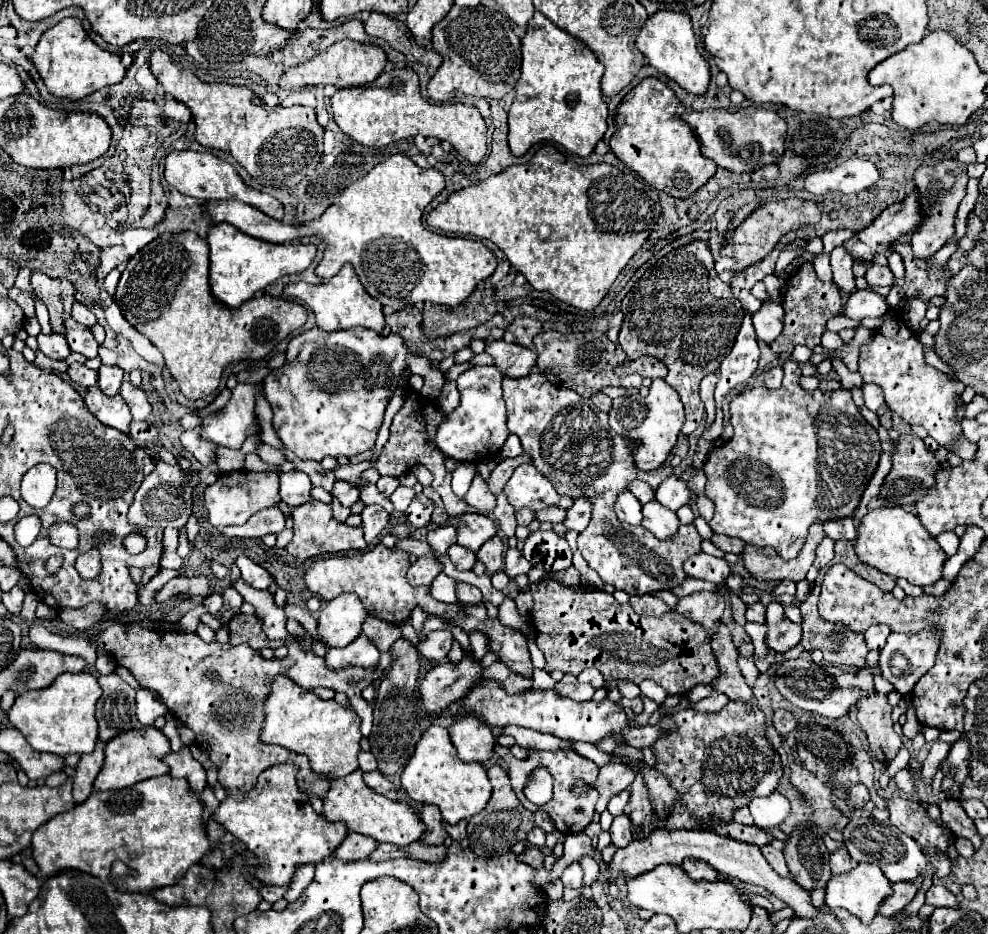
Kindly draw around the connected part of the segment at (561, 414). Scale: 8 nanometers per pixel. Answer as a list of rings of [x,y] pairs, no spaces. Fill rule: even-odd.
[[[530,374],[520,380],[502,376],[502,388],[504,388],[504,402],[508,408],[508,428],[512,434],[520,438],[522,448],[526,454],[532,456],[536,470],[540,470],[548,480],[552,480],[552,484],[556,486],[556,492],[568,494],[572,498],[586,496],[594,506],[590,526],[582,534],[578,534],[578,550],[588,562],[588,566],[596,570],[604,582],[628,594],[660,592],[660,590],[672,590],[674,586],[680,586],[686,580],[686,572],[682,568],[684,560],[700,552],[702,538],[696,532],[694,524],[686,524],[678,528],[672,540],[658,540],[646,528],[642,526],[630,528],[616,518],[614,514],[616,496],[624,492],[632,480],[636,480],[638,468],[630,456],[628,440],[616,434],[608,426],[608,416],[600,412],[590,400],[584,400],[576,392],[570,392],[566,388],[554,388],[554,384],[548,382],[542,374]]]

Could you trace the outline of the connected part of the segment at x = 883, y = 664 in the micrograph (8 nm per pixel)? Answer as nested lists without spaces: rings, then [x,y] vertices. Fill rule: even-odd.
[[[928,626],[916,634],[898,634],[892,632],[886,640],[886,646],[880,652],[880,670],[882,678],[888,680],[900,694],[910,694],[916,682],[934,666],[936,652],[940,648],[940,628]]]

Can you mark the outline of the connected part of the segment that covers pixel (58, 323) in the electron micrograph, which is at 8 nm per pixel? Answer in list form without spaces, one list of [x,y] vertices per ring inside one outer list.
[[[38,270],[32,272],[32,286],[36,296],[40,296],[48,306],[52,330],[62,334],[64,320],[68,318],[68,310],[70,310],[68,304],[74,302],[74,294],[76,294],[74,286],[68,280],[52,280]]]

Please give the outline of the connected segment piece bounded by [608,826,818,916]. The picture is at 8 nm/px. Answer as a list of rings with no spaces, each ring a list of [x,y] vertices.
[[[658,826],[648,840],[632,840],[626,848],[616,850],[616,854],[612,856],[608,868],[610,868],[610,882],[614,882],[618,876],[628,878],[628,876],[640,876],[644,872],[650,872],[652,868],[656,868],[658,864],[682,864],[684,858],[694,858],[694,860],[702,860],[708,866],[716,868],[716,872],[730,876],[730,878],[738,878],[744,882],[752,882],[758,886],[764,886],[768,892],[772,892],[774,896],[778,896],[780,900],[784,900],[796,914],[804,914],[804,916],[812,916],[818,910],[808,902],[810,896],[806,894],[804,888],[800,888],[792,878],[782,878],[778,876],[772,866],[768,864],[768,860],[762,856],[760,848],[754,844],[744,844],[738,840],[730,840],[726,836],[716,836],[708,830],[666,830],[664,826]]]

